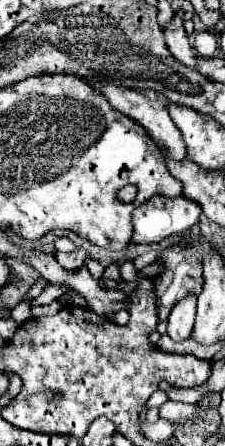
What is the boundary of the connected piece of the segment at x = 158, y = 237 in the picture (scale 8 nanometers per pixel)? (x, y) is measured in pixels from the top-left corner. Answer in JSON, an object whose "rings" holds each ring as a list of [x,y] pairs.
{"rings":[[[163,195],[151,197],[133,211],[133,239],[135,243],[159,243],[169,235],[191,229],[201,215],[201,205],[185,195],[167,199]]]}

